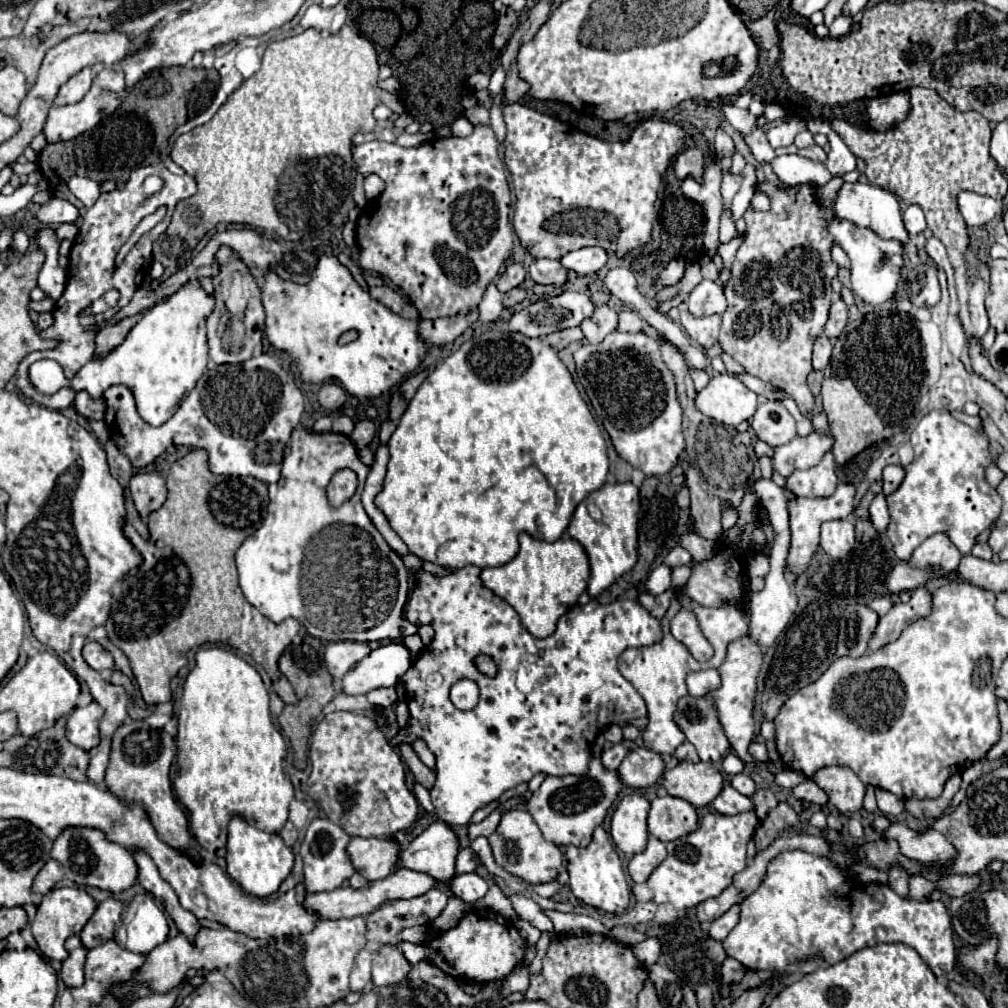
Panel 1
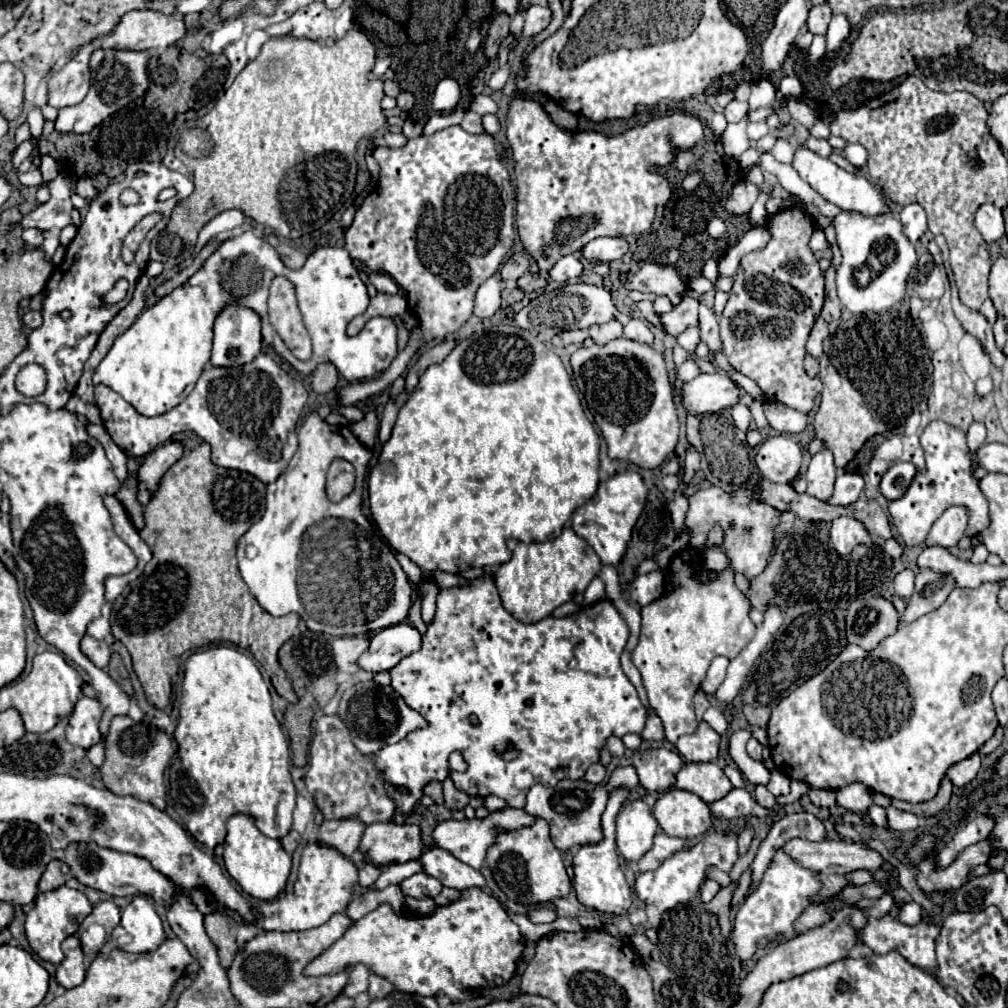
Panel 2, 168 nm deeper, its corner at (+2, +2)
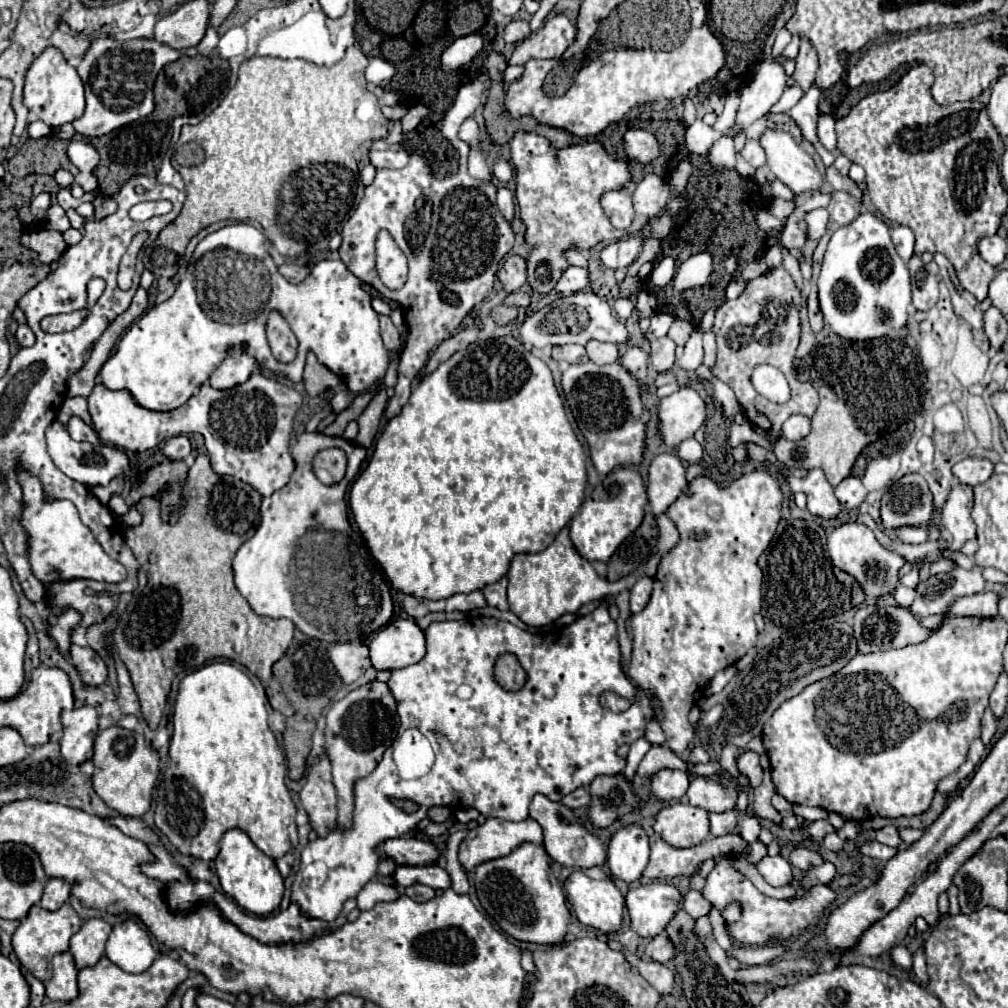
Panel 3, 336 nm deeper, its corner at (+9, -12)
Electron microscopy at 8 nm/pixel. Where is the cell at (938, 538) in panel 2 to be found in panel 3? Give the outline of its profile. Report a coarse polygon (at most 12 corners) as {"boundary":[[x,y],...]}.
{"boundary":[[952,486],[940,530],[952,536],[950,550],[976,538],[974,490]]}

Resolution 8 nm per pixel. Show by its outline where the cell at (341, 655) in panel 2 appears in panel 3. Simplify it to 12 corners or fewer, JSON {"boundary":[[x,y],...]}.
{"boundary":[[362,642],[330,646],[344,684],[352,684],[370,668]]}

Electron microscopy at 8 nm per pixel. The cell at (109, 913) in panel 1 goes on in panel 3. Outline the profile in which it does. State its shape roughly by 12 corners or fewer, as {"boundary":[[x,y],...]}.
{"boundary":[[90,918],[70,940],[76,968],[104,956],[112,926]]}

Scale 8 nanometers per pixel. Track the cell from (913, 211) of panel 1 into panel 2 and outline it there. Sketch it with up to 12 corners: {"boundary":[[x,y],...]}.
{"boundary":[[919,204],[901,210],[905,236],[915,244],[927,230]]}

